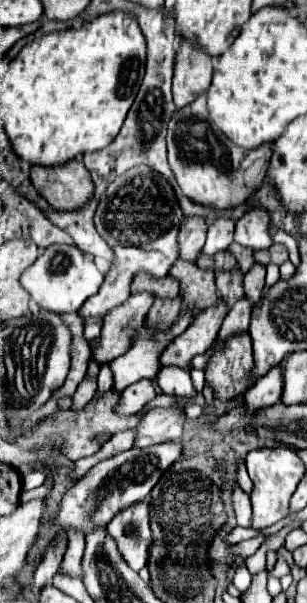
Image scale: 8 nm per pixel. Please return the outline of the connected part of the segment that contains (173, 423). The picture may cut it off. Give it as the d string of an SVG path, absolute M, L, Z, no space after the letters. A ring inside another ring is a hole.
M181 401L169 409L147 411L139 423L135 445L137 447L149 447L155 443L179 441L179 437L183 433L183 423L185 423L183 409L187 405L189 405L189 401Z

